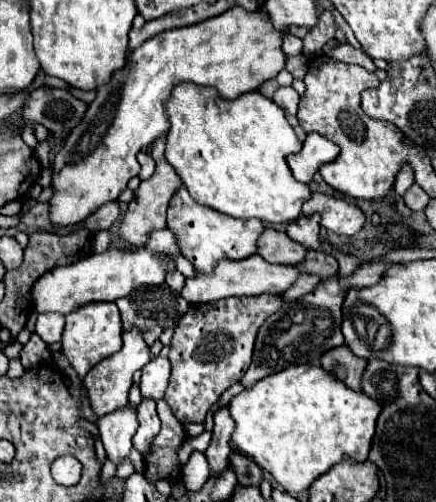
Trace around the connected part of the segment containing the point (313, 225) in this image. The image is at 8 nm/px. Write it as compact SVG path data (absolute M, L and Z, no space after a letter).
M317 213L307 215L307 217L301 215L299 219L291 221L291 225L287 225L287 235L289 235L293 241L297 241L297 243L301 243L303 247L307 247L307 249L315 247L315 249L321 251L323 247L321 247L319 239L317 239L321 228L320 221L321 217L319 217Z

